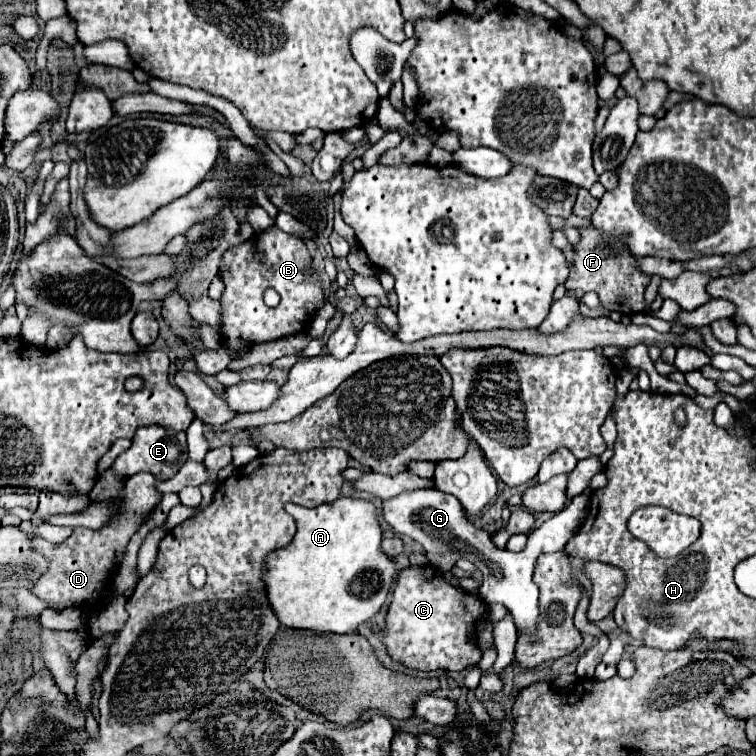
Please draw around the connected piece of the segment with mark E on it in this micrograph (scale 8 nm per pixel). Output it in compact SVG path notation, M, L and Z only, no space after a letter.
M143 426L137 430L133 444L127 452L123 452L115 464L113 470L117 474L123 476L133 476L139 472L149 472L149 474L157 474L157 478L161 480L169 480L173 478L179 468L187 462L187 440L185 440L185 432L173 432L173 430L165 430L161 426Z

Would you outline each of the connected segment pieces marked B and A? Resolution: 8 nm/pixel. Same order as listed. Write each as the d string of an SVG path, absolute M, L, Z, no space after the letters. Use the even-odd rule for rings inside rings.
M277 226L255 232L249 242L227 250L221 256L219 278L225 284L225 292L221 296L223 326L219 340L231 350L243 350L255 344L303 334L319 310L325 306L325 302L335 302L335 298L329 298L327 290L323 288L305 242L293 234L279 230ZM267 288L275 288L279 292L281 302L277 308L265 306L263 292Z
M339 498L317 508L285 506L297 520L297 534L287 548L265 558L265 588L269 606L285 628L349 634L383 606L397 568L381 552L377 508L367 500Z

